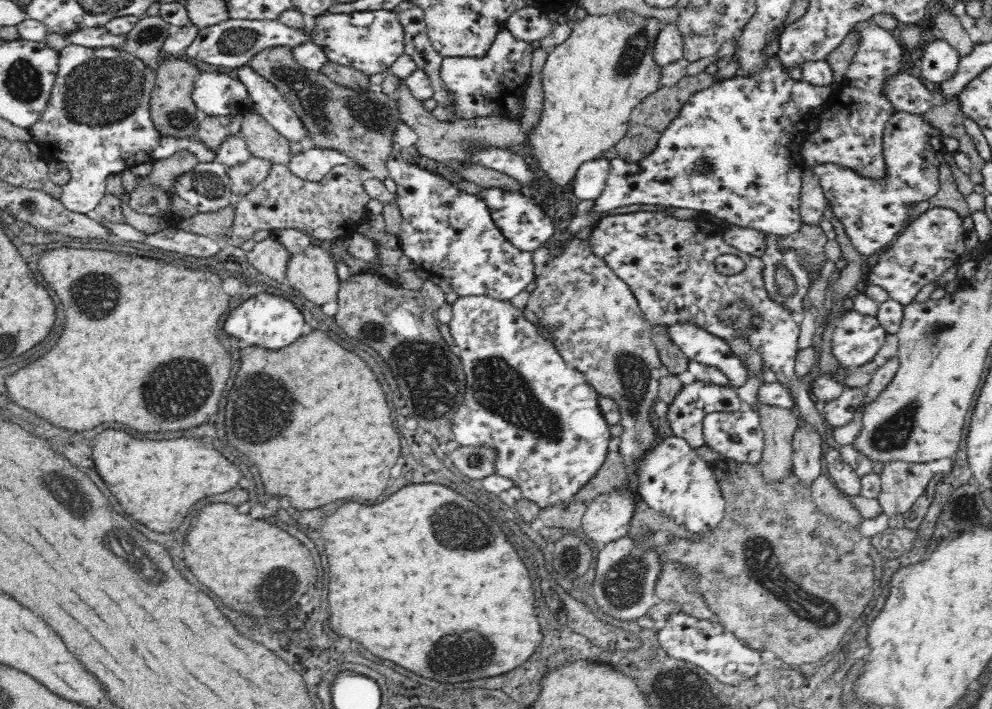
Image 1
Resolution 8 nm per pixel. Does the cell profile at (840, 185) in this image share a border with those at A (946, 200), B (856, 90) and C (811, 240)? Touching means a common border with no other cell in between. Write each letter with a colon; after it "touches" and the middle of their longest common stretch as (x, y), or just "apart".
A: touches (939, 181)
B: touches (854, 169)
C: apart

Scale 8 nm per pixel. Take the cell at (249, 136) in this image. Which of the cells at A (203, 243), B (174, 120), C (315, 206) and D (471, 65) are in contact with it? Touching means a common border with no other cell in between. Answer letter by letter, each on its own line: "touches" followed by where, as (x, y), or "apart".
A: apart
B: apart
C: touches (279, 163)
D: apart

